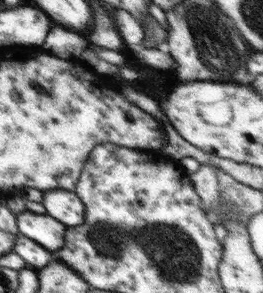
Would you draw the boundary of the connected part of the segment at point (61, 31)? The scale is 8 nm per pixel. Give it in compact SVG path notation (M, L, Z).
M54 26L48 32L48 36L39 50L64 60L78 61L80 54L89 45L89 42L86 42L82 35L66 30L66 28L60 28L60 26Z

